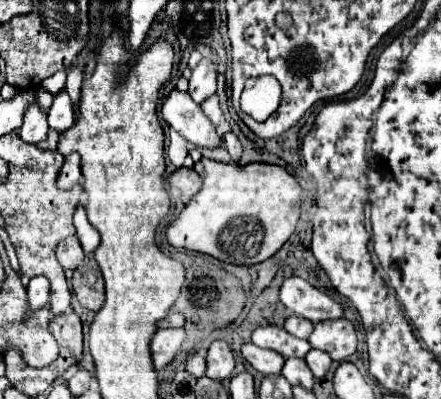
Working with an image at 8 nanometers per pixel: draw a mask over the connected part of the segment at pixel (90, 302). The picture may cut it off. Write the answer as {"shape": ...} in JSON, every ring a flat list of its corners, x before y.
{"shape":[[86,255,74,269,72,289,82,307,98,311,104,305,104,279,94,255]]}

